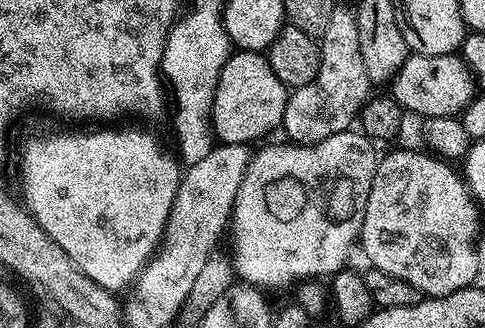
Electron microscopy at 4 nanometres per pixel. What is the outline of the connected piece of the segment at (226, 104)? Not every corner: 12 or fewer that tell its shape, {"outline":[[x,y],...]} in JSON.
{"outline":[[231,52],[210,122],[223,145],[261,142],[288,90],[269,56]]}

